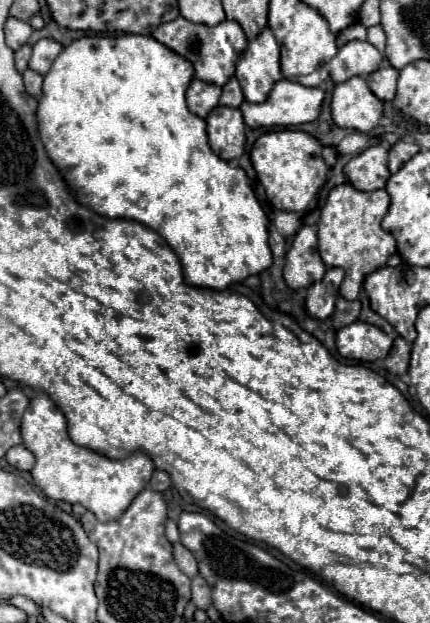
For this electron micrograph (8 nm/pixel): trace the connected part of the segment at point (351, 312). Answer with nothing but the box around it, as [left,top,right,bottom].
[333,297,361,329]

